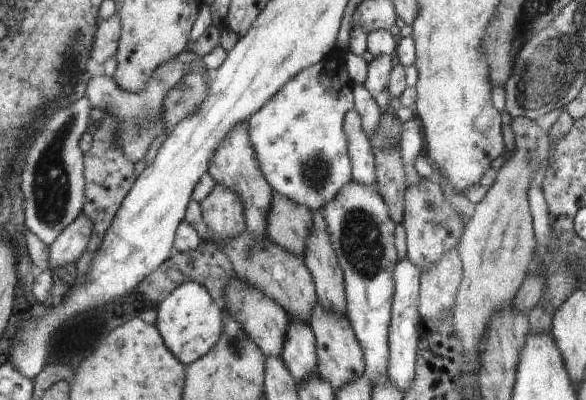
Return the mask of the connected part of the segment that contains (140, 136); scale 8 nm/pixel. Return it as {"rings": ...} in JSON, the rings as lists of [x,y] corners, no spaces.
{"rings":[[[192,60],[191,62],[166,62],[162,66],[158,66],[150,80],[146,82],[144,90],[140,94],[136,92],[128,92],[128,90],[122,90],[118,86],[114,77],[104,76],[91,76],[88,80],[88,85],[85,89],[85,96],[90,98],[90,104],[92,109],[100,108],[104,115],[110,114],[118,120],[118,146],[122,148],[122,152],[130,158],[132,164],[137,164],[147,154],[148,148],[156,136],[160,136],[165,131],[164,120],[162,120],[162,106],[165,104],[166,94],[174,88],[175,84],[178,84],[187,72],[190,72],[191,68],[197,68],[202,72],[208,72],[208,68],[202,63],[202,60]]]}

